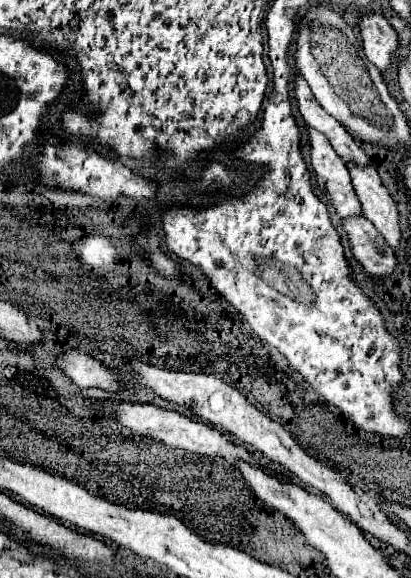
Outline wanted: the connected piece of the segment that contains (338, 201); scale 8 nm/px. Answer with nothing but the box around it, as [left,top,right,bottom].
[309,127,363,217]

